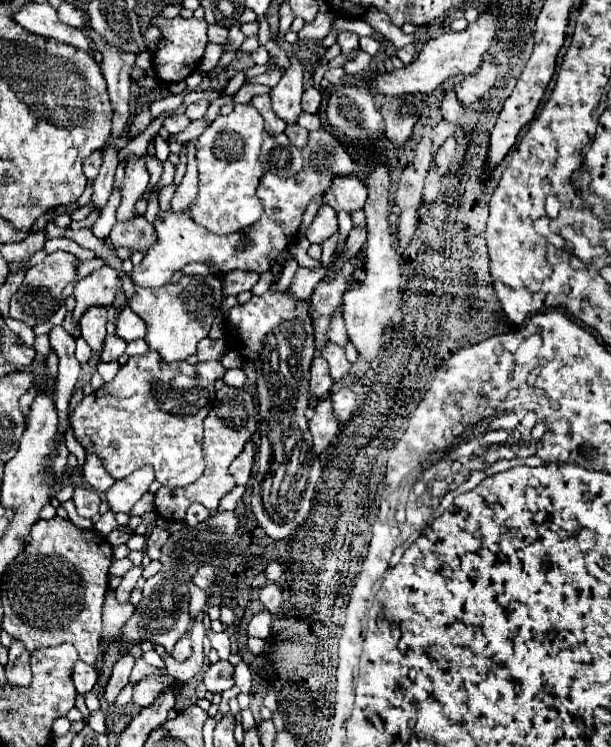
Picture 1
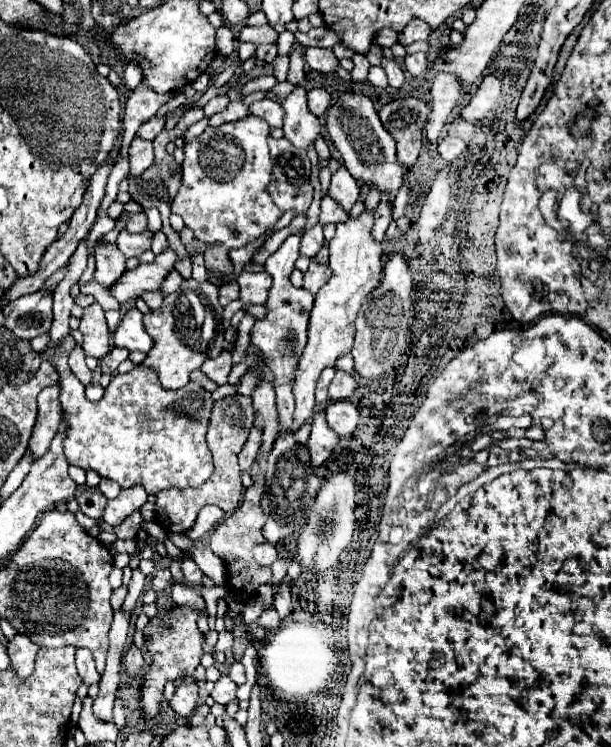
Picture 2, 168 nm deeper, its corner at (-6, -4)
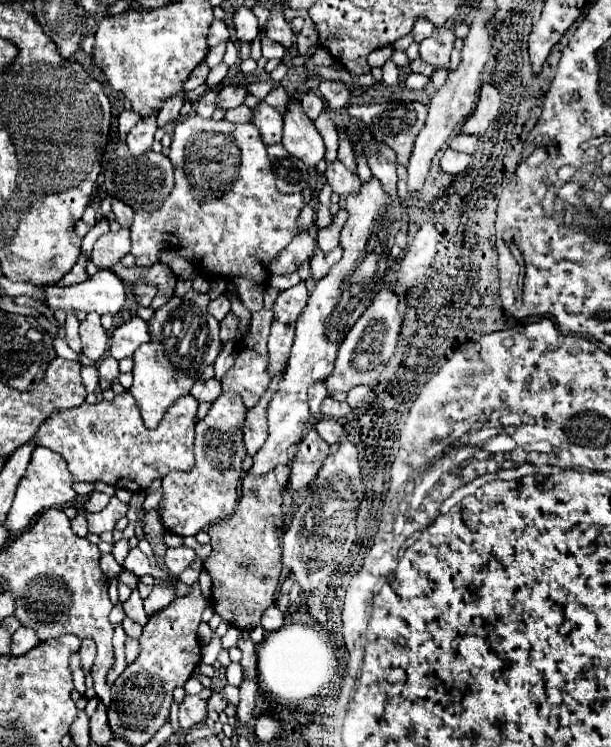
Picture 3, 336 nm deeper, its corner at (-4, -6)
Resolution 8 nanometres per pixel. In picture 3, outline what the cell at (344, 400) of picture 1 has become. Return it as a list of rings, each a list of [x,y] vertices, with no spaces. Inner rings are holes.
[[[320,419],[318,423],[316,423],[316,431],[318,431],[318,435],[326,441],[326,443],[330,443],[330,445],[334,445],[334,443],[338,443],[340,439],[342,439],[342,435],[344,435],[344,425],[340,423],[340,421],[336,421],[336,419]]]

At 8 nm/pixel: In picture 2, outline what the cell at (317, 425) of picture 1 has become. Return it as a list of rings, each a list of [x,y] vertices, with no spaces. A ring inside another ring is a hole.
[[[318,411],[312,419],[312,433],[306,443],[310,451],[310,465],[320,467],[332,455],[336,445],[338,445],[338,435],[326,425],[324,411]]]

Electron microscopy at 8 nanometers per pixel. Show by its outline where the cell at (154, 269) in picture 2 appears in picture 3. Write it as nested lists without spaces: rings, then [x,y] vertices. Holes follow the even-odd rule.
[[[98,271],[94,277],[70,285],[46,287],[46,303],[50,309],[74,309],[74,311],[96,311],[98,315],[104,313],[118,313],[126,301],[126,285],[114,271]]]

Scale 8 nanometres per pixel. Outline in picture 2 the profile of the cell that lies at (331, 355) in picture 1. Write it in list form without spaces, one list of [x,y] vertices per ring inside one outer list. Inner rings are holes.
[[[336,371],[336,377],[332,379],[332,383],[328,387],[328,395],[332,401],[346,401],[352,397],[354,389],[356,389],[354,377],[350,377],[344,371]]]

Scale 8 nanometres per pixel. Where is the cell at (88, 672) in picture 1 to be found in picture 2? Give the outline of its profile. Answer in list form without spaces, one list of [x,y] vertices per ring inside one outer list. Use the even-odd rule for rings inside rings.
[[[82,647],[82,649],[76,651],[76,667],[78,667],[78,673],[80,673],[84,685],[92,685],[92,683],[100,681],[100,675],[94,667],[94,659],[92,659],[90,649]]]

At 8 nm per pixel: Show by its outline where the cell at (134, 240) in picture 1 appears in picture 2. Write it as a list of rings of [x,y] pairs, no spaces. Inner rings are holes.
[[[142,211],[140,213],[128,213],[126,231],[130,231],[130,233],[142,233],[142,231],[146,231],[146,215]]]

